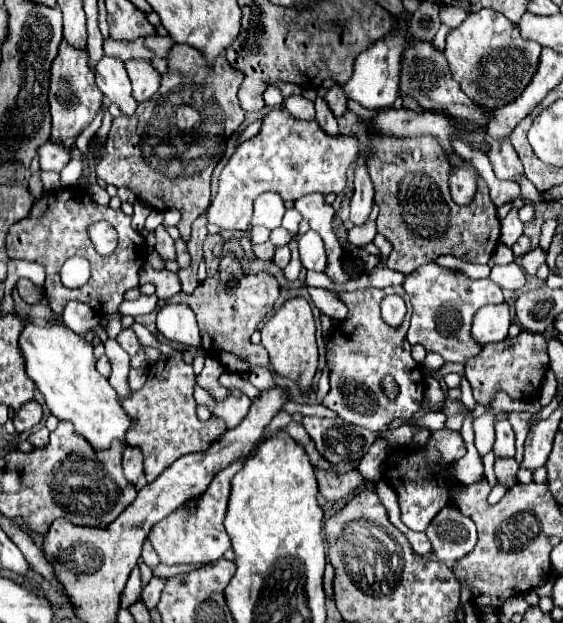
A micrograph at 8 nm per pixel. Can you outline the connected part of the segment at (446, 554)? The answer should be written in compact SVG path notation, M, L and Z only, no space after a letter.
M445 506L425 532L433 544L433 554L441 562L455 562L467 556L477 542L477 530L471 518Z

